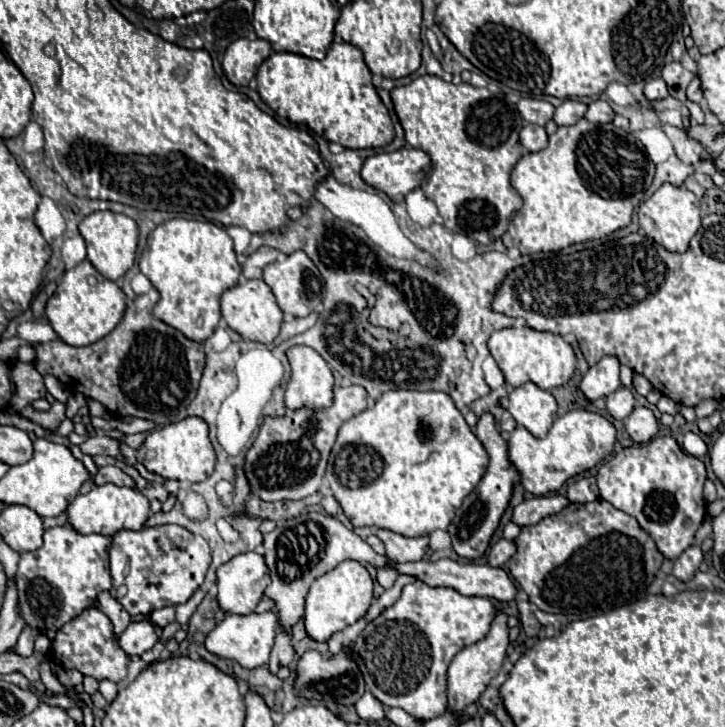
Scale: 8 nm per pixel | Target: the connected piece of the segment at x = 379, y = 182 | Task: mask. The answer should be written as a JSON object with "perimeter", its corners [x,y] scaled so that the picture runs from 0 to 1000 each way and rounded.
{"perimeter":[[[556,202],[542,210],[523,210],[506,216],[498,243],[512,257],[528,263],[539,276],[553,279],[564,263],[581,254],[594,235],[594,219],[586,208]]]}

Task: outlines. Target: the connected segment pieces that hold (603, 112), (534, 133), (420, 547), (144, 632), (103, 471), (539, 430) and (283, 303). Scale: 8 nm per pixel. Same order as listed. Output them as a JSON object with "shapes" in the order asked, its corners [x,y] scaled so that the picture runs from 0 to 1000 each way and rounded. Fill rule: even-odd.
{"shapes":[[[[834,136],[815,139],[810,147],[810,155],[807,155],[807,164],[812,164],[815,169],[840,169],[840,166],[846,166],[846,161],[848,161],[848,155]]],[[[724,169],[716,183],[716,191],[727,208],[746,208],[749,202],[754,202],[754,183],[749,175],[735,175]]],[[[520,728],[517,736],[528,744],[531,755],[537,758],[537,766],[556,774],[556,772],[578,772],[586,763],[592,739],[556,739],[550,733]]],[[[192,854],[192,857],[178,857],[170,873],[164,876],[164,887],[175,901],[197,901],[206,895],[214,884],[219,882],[208,854]]],[[[137,642],[131,656],[128,656],[131,667],[142,667],[142,664],[156,664],[156,667],[167,667],[167,670],[183,670],[183,662],[178,659],[178,653],[172,653],[164,642]]],[[[724,527],[702,543],[699,563],[713,585],[721,585],[735,601],[752,601],[768,576],[768,552],[757,538],[743,535],[738,527]]],[[[407,345],[388,359],[371,362],[363,370],[363,387],[374,395],[385,425],[404,436],[423,436],[443,417],[443,395],[446,395],[443,376],[418,345]]]]}

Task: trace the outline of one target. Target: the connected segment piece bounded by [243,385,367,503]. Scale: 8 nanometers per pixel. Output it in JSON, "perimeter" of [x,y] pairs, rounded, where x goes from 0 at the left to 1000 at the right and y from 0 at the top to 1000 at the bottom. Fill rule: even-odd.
{"perimeter":[[[462,532],[459,557],[446,563],[407,563],[393,565],[390,574],[366,574],[352,609],[338,626],[338,656],[346,678],[366,692],[415,689],[443,673],[448,640],[462,609],[468,587],[506,560],[501,532]]]}

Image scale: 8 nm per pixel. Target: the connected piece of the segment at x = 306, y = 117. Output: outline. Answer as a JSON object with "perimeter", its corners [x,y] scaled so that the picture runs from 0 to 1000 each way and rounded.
{"perimeter":[[[459,56],[446,84],[426,81],[407,73],[377,73],[366,81],[354,98],[354,125],[360,136],[390,164],[399,164],[410,172],[423,172],[437,186],[446,186],[451,194],[470,197],[479,205],[506,205],[506,202],[528,202],[539,197],[545,180],[539,172],[539,161],[526,142],[514,114],[512,98],[501,84],[501,76],[492,65],[476,56]]]}

